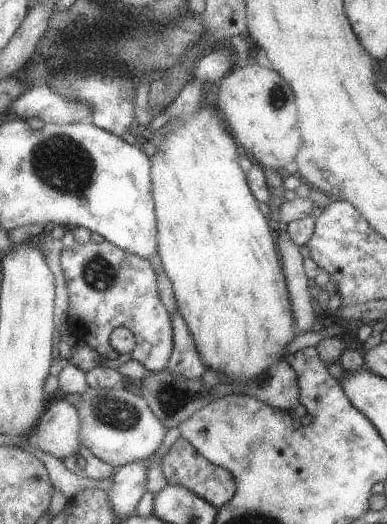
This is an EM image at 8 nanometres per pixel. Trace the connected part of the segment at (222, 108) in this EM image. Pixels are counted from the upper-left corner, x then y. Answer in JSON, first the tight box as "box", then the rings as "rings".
{"box":[216,62,301,170],"rings":[[[253,62],[240,68],[232,67],[218,82],[216,107],[242,152],[261,168],[277,170],[293,160],[301,145],[295,129],[294,99],[290,87],[272,69]]]}

